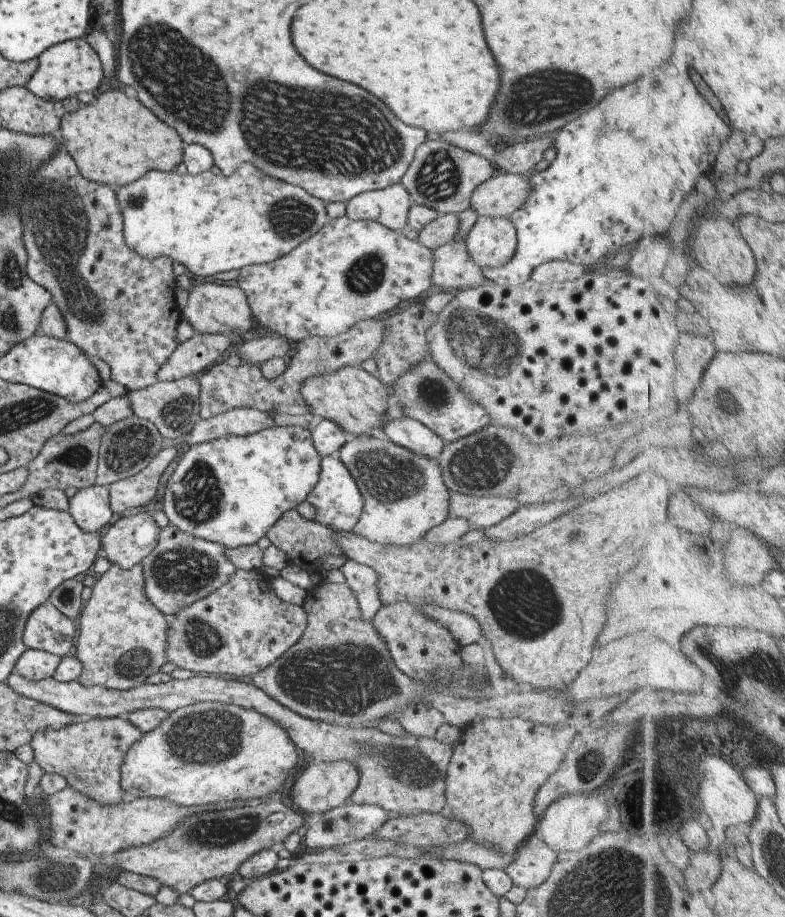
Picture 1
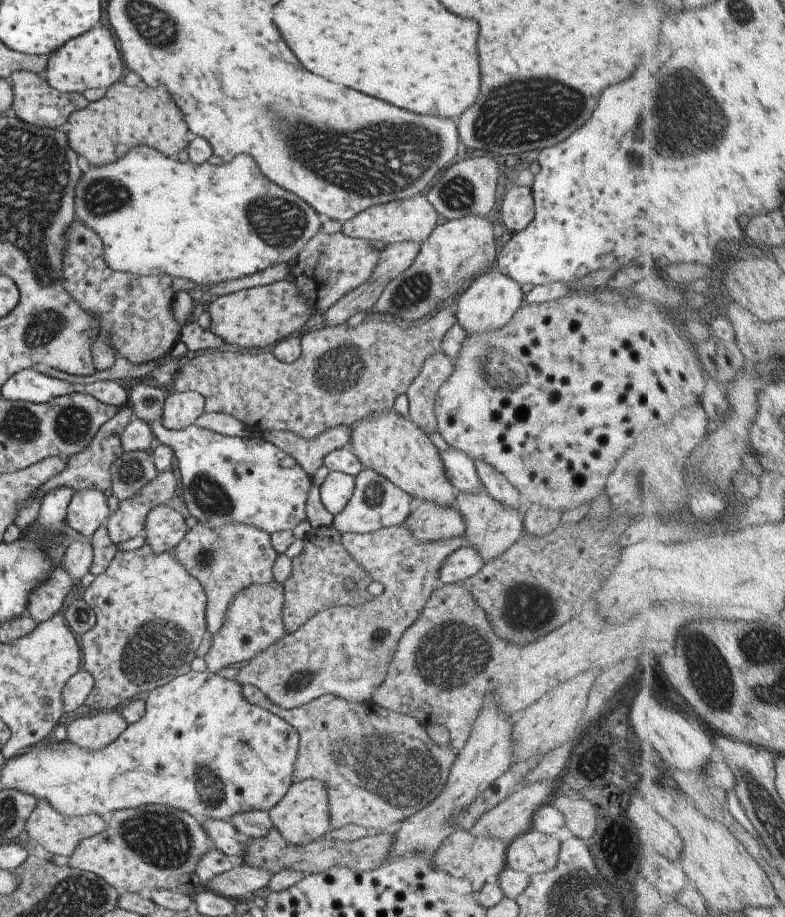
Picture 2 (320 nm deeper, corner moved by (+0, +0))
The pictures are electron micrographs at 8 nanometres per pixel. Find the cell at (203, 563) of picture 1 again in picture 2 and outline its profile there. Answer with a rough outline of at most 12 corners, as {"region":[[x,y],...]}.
{"region":[[199,523],[172,552],[224,625],[241,589],[273,580],[279,555],[258,528]]}

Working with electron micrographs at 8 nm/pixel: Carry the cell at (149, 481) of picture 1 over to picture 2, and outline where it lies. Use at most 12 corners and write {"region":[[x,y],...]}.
{"region":[[170,470],[119,501],[106,530],[116,546],[141,535],[146,514],[173,496]]}

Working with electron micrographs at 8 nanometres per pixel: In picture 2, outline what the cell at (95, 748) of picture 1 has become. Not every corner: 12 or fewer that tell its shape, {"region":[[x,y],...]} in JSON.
{"region":[[118,709],[66,726],[66,745],[101,750],[126,725]]}

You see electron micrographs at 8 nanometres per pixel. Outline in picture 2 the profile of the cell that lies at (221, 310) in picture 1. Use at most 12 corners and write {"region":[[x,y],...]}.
{"region":[[291,280],[219,295],[209,330],[267,348],[312,324]]}

